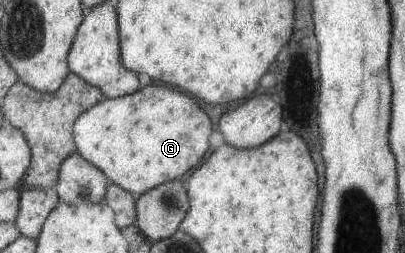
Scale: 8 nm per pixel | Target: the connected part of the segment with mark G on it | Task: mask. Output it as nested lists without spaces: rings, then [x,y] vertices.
[[[148,84],[130,95],[105,98],[81,113],[72,137],[76,153],[84,161],[99,169],[108,183],[118,184],[136,197],[193,169],[208,149],[210,125],[208,115],[182,91]]]

